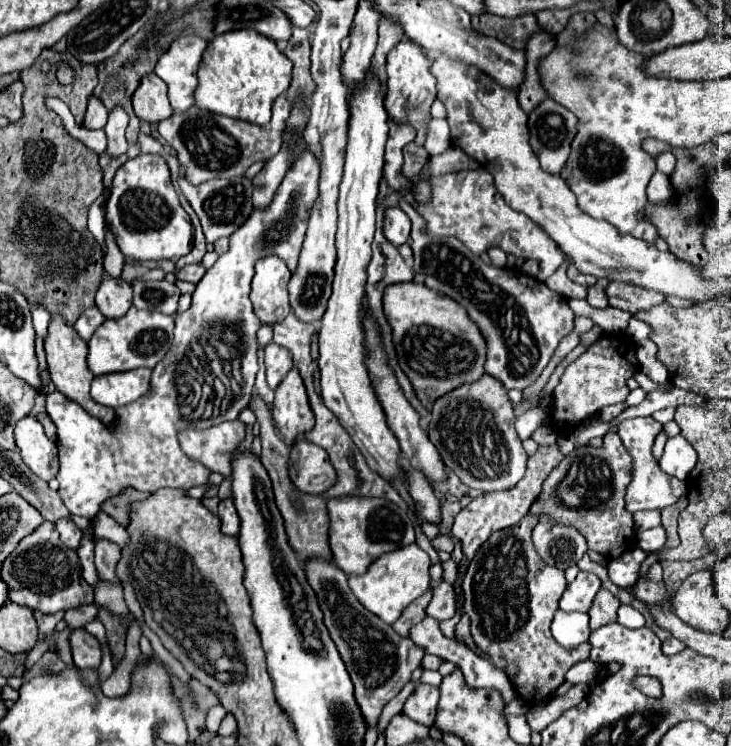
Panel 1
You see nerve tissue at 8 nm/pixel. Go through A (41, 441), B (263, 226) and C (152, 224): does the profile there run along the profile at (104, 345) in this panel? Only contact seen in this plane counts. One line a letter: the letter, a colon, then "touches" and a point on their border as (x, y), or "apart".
A: apart
B: touches (170, 345)
C: apart

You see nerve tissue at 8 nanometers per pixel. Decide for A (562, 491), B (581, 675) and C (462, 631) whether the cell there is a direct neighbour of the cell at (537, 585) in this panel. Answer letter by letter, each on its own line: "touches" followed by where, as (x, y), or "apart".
A: touches (533, 515)
B: touches (574, 664)
C: touches (472, 636)

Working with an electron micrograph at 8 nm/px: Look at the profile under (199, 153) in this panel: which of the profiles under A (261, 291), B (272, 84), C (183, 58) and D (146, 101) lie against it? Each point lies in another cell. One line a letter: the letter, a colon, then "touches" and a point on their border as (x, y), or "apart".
A: apart
B: touches (241, 118)
C: touches (184, 111)
D: touches (165, 118)

